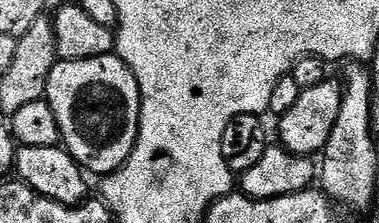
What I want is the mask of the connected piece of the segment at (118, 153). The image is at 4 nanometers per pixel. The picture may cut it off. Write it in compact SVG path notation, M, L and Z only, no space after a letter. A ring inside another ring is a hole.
M110 55L78 61L58 60L47 79L44 100L55 111L61 145L86 174L117 172L131 154L139 135L141 92L135 75L122 57Z

